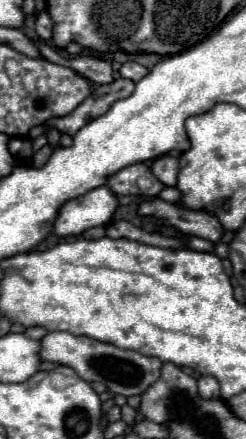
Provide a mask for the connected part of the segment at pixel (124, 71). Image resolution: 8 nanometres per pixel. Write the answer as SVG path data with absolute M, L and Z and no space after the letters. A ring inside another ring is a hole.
M134 61L124 63L124 65L122 65L122 69L120 69L120 75L122 75L124 79L132 79L134 83L138 83L146 73L148 73L148 69L146 69L146 67L142 67L140 63L134 63Z

